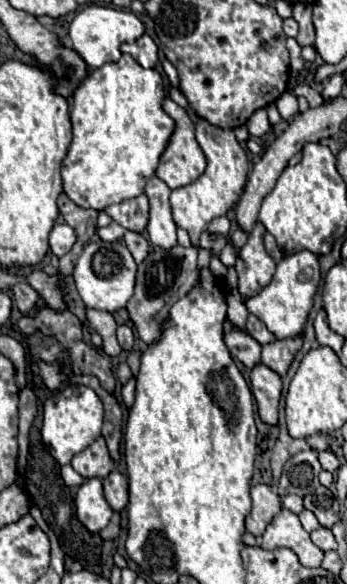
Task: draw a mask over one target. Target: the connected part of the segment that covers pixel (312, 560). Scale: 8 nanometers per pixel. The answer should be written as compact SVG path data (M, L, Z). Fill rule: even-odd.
M286 508L268 524L262 536L262 548L290 548L306 568L318 568L324 558L324 552L310 540L310 534L302 528L298 516Z

